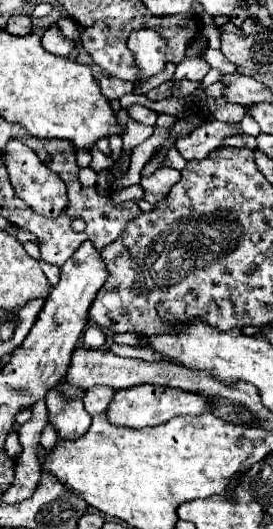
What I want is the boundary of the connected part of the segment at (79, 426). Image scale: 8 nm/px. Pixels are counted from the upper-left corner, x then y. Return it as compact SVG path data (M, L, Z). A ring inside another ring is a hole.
M53 389L45 397L49 423L55 427L57 437L63 441L79 439L87 433L91 425L91 415L85 411L83 401L65 401L65 397L57 397Z

